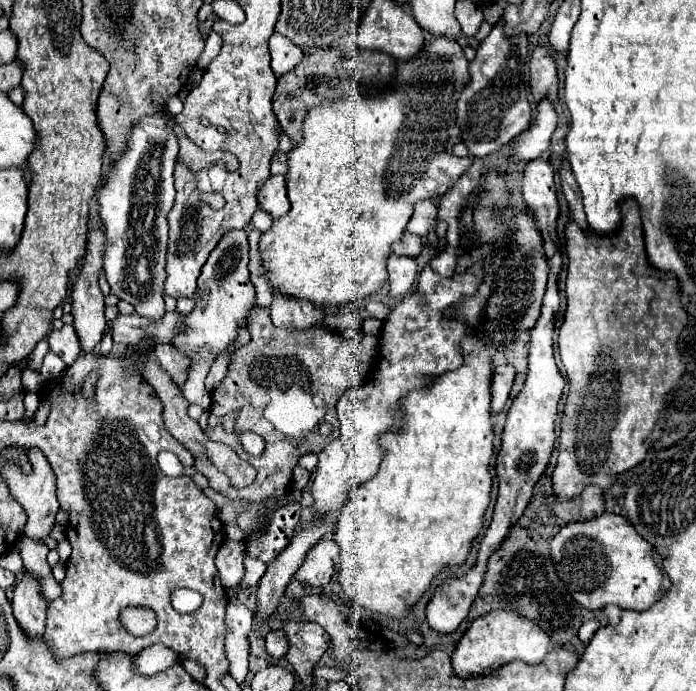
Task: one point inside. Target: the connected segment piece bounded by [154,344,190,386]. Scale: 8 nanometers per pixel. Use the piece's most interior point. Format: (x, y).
(176, 366)

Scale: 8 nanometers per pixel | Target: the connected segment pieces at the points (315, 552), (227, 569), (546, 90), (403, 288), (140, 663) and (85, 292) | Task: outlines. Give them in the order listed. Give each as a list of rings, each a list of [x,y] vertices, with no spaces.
[[[322,538],[308,554],[304,564],[298,568],[296,578],[310,586],[326,586],[334,572],[334,562],[338,556],[338,544],[332,538]]]
[[[226,540],[216,554],[216,566],[220,570],[220,581],[224,588],[237,586],[244,576],[244,544]]]
[[[536,46],[530,60],[530,90],[536,100],[544,96],[556,100],[558,92],[558,78],[556,78],[556,64],[552,54],[544,46]]]
[[[390,254],[386,262],[386,270],[390,274],[390,296],[392,298],[404,298],[410,294],[412,284],[418,274],[416,258],[404,258],[398,254]]]
[[[154,644],[146,650],[142,650],[136,658],[136,668],[140,674],[158,674],[174,664],[180,662],[180,656],[178,652],[170,650],[168,646],[162,646],[162,644]]]
[[[94,218],[94,228],[88,234],[88,250],[84,256],[84,266],[82,272],[74,284],[72,290],[72,316],[74,316],[74,330],[78,334],[80,346],[82,346],[82,354],[90,354],[90,350],[96,350],[102,336],[106,334],[106,318],[104,318],[104,296],[98,288],[98,276],[102,274],[102,254],[104,254],[104,244],[106,238],[102,238],[104,232],[100,228],[100,218]]]

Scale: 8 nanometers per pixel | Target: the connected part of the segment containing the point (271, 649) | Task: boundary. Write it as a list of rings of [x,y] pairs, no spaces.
[[[272,630],[266,634],[266,652],[272,658],[284,658],[288,652],[288,638],[282,630]]]

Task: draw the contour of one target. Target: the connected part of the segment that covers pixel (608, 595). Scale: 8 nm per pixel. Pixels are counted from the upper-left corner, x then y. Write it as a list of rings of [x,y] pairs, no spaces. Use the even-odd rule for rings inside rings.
[[[602,514],[586,522],[574,522],[574,524],[564,526],[552,538],[550,548],[552,548],[552,560],[554,560],[560,580],[566,584],[574,600],[582,608],[588,608],[588,610],[600,610],[606,604],[616,604],[624,610],[644,612],[654,602],[658,602],[662,598],[662,592],[667,591],[671,586],[668,575],[663,572],[662,576],[662,570],[654,558],[656,550],[640,534],[636,534],[634,526],[626,518],[616,516],[616,514]]]

